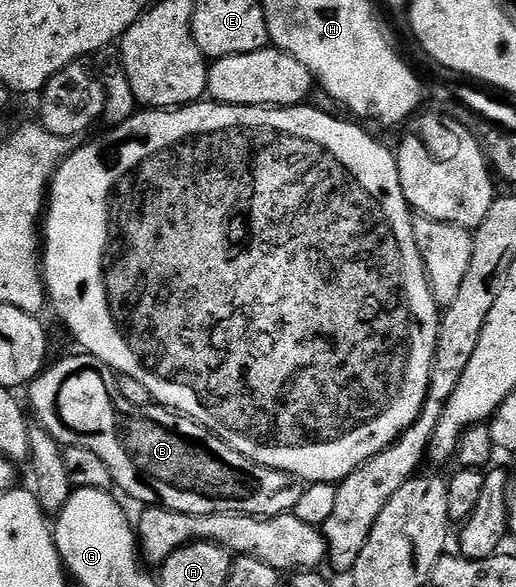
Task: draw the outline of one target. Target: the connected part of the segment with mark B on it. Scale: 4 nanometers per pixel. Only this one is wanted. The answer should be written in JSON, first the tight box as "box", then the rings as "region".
{"box":[26,353,305,517],"region":[[[79,353],[80,355],[68,355],[65,359],[60,359],[56,364],[53,362],[51,365],[45,366],[44,370],[40,372],[39,375],[36,376],[35,379],[32,380],[31,383],[28,384],[26,388],[26,394],[28,394],[28,403],[27,406],[30,408],[32,406],[31,414],[34,416],[36,414],[36,419],[39,426],[42,428],[51,439],[55,439],[57,443],[60,444],[61,448],[66,447],[81,447],[82,449],[90,449],[90,453],[98,453],[98,457],[102,457],[102,461],[106,461],[106,469],[110,469],[110,473],[112,474],[112,482],[118,488],[121,487],[122,490],[125,491],[126,494],[129,495],[132,499],[137,499],[140,502],[140,505],[155,505],[158,507],[165,507],[166,509],[170,509],[171,511],[177,511],[178,513],[190,513],[191,515],[209,515],[210,513],[238,513],[239,515],[255,515],[257,517],[267,517],[270,515],[283,515],[285,513],[291,512],[298,505],[298,501],[302,498],[302,493],[305,489],[305,484],[294,478],[293,475],[287,475],[284,471],[271,471],[269,467],[263,467],[262,465],[258,465],[254,461],[250,461],[245,455],[242,453],[238,453],[234,449],[230,449],[230,445],[226,445],[220,438],[218,438],[213,431],[207,431],[203,425],[200,423],[196,423],[193,419],[189,419],[188,416],[177,413],[175,410],[169,409],[163,405],[149,405],[145,408],[135,407],[134,405],[130,405],[130,401],[126,401],[126,397],[122,397],[122,393],[118,393],[118,385],[116,384],[116,376],[117,372],[113,371],[111,367],[105,365],[102,360],[95,359],[94,356],[89,355],[87,353]]]}

